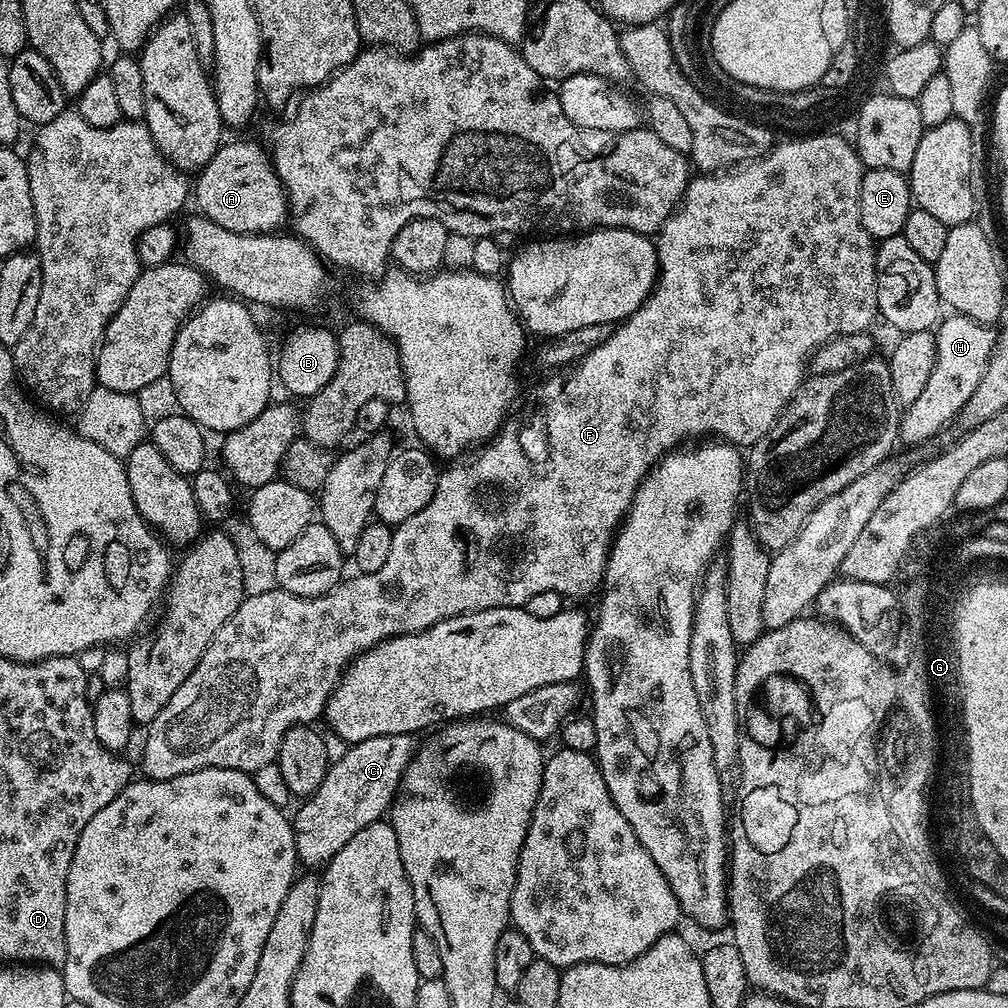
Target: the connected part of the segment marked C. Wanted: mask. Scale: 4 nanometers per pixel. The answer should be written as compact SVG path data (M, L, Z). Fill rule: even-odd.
M411 733L364 739L329 765L321 786L301 803L292 820L301 865L326 864L358 831L377 823L391 809L401 778L415 756L418 744L414 740Z

